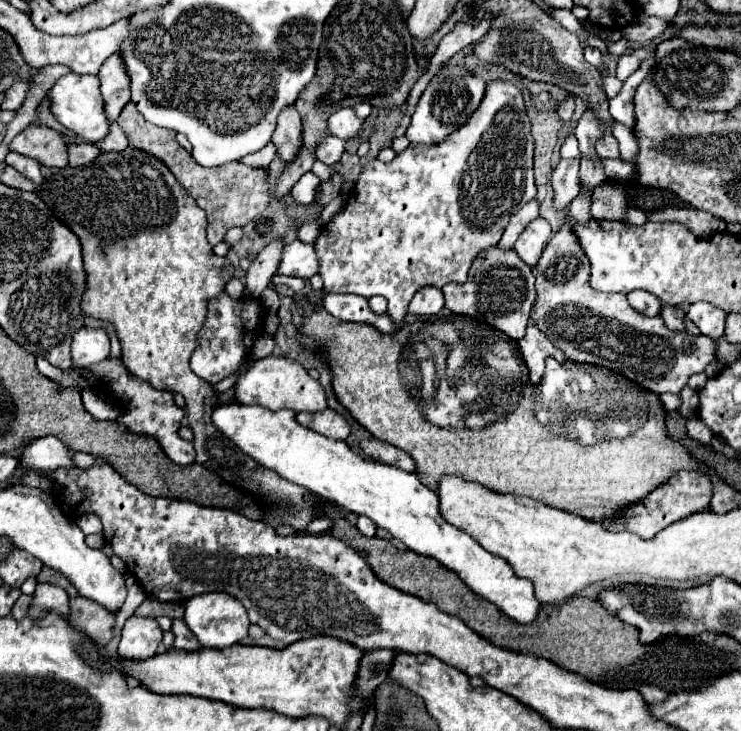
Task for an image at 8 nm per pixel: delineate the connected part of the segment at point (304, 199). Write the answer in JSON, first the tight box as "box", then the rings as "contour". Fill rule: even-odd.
{"box":[291,171,321,205],"contour":[[[309,171],[309,173],[305,173],[305,175],[295,183],[295,187],[291,189],[291,195],[293,195],[293,199],[295,199],[297,203],[309,205],[309,203],[313,203],[315,193],[317,193],[319,187],[321,187],[321,181],[317,179],[317,175],[313,175],[313,173]]]}

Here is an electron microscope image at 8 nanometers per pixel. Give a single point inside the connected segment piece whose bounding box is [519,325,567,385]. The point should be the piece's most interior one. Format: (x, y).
(535, 347)

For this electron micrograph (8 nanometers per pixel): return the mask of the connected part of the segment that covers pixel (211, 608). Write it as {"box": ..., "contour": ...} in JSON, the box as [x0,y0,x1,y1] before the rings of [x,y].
{"box":[183,593,249,649],"contour":[[[209,593],[209,595],[197,595],[193,599],[187,599],[183,603],[185,615],[183,621],[187,627],[195,633],[199,643],[203,647],[213,647],[213,649],[225,649],[235,643],[239,643],[243,637],[247,637],[247,627],[249,627],[249,617],[245,607],[237,603],[231,595],[225,593]]]}

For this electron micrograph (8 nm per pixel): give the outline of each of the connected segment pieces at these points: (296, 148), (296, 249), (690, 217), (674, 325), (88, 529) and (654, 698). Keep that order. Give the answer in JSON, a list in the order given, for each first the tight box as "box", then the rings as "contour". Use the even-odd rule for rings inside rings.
[{"box":[273,107,301,165],"contour":[[[287,107],[279,115],[277,129],[273,133],[273,143],[277,147],[277,155],[285,165],[289,165],[301,151],[301,117],[295,107]]]},{"box":[277,239,319,279],"contour":[[[299,239],[289,243],[283,251],[283,261],[277,273],[295,275],[303,279],[311,279],[315,273],[319,273],[319,259],[317,259],[315,243],[303,243]]]},{"box":[647,209,725,239],"contour":[[[659,209],[653,213],[647,213],[649,221],[659,221],[659,223],[667,223],[667,221],[681,221],[681,225],[687,225],[697,239],[705,239],[711,237],[715,233],[723,233],[725,231],[725,221],[713,217],[711,213],[705,211],[695,211],[695,209]]]},{"box":[661,305,685,331],"contour":[[[665,305],[661,309],[661,317],[665,321],[665,325],[671,329],[671,331],[683,331],[685,329],[685,311],[681,307],[669,307]]]},{"box":[77,513,101,535],"contour":[[[85,513],[77,519],[77,527],[85,533],[85,535],[91,535],[91,533],[101,533],[101,519],[95,515],[95,513]]]},{"box":[639,685,665,705],"contour":[[[643,685],[643,687],[639,687],[639,691],[645,697],[645,701],[649,701],[651,705],[659,705],[659,703],[665,701],[665,691],[661,691],[659,687],[647,687],[647,685]]]}]

